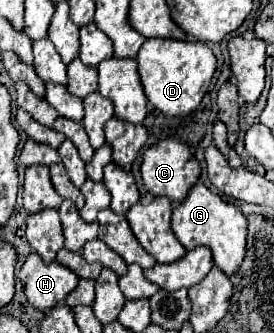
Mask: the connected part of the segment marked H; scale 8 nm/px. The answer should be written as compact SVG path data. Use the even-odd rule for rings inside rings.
M35 252L25 260L19 280L29 304L41 312L53 310L79 284L77 274L73 274L69 268L61 266L59 262L45 264Z

